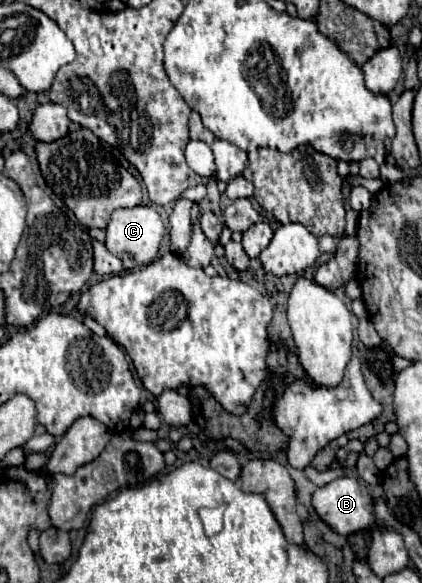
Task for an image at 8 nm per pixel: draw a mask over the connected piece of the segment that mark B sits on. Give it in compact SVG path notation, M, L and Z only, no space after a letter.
M338 477L312 493L312 505L320 519L336 533L348 535L362 527L374 527L374 515L370 515L370 493L356 477Z

